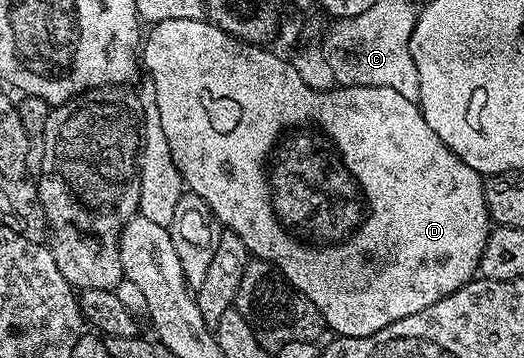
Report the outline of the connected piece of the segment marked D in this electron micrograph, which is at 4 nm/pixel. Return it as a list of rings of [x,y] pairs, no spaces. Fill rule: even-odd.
[[[206,18],[201,19],[182,19],[181,21],[161,21],[154,24],[150,28],[151,31],[146,32],[145,38],[141,43],[141,63],[147,67],[150,81],[156,86],[156,103],[158,112],[161,115],[161,126],[165,131],[165,138],[168,141],[168,147],[172,153],[172,161],[176,165],[181,178],[185,184],[186,190],[190,194],[201,197],[201,201],[205,201],[208,211],[226,230],[232,231],[244,242],[248,252],[256,259],[263,259],[267,263],[272,263],[274,267],[278,267],[279,272],[286,277],[287,280],[295,286],[305,297],[309,297],[309,301],[313,301],[313,305],[317,305],[317,309],[323,314],[324,324],[328,328],[335,330],[336,336],[348,335],[349,337],[365,337],[377,333],[381,329],[385,329],[385,325],[393,325],[393,321],[401,321],[401,317],[409,317],[409,313],[421,313],[421,309],[429,309],[429,305],[433,305],[433,301],[441,301],[441,297],[449,297],[449,293],[453,293],[457,289],[461,289],[472,279],[476,278],[479,262],[481,261],[481,253],[485,249],[485,241],[487,234],[491,232],[492,221],[491,215],[487,212],[485,205],[485,193],[483,192],[484,176],[478,175],[473,169],[469,169],[469,165],[465,165],[465,161],[461,161],[461,157],[457,157],[457,153],[453,153],[445,145],[445,141],[441,141],[441,137],[437,137],[437,133],[433,133],[433,129],[429,129],[429,121],[425,121],[423,110],[419,108],[418,103],[409,101],[409,97],[401,97],[401,93],[396,93],[394,89],[381,89],[380,87],[341,87],[334,86],[330,91],[314,91],[305,85],[305,81],[301,81],[301,73],[297,73],[294,62],[282,59],[279,55],[267,51],[266,46],[256,45],[254,43],[242,43],[240,39],[234,39],[229,33],[225,33],[221,28],[216,27],[214,23]]]

